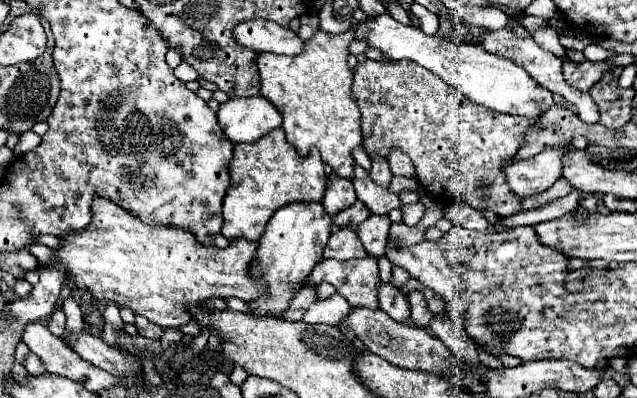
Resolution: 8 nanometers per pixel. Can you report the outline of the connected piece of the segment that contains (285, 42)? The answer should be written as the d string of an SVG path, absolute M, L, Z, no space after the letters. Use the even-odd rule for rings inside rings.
M253 18L237 24L233 30L233 38L241 46L251 48L255 52L273 52L285 56L299 54L303 46L303 40L293 30L261 18Z

